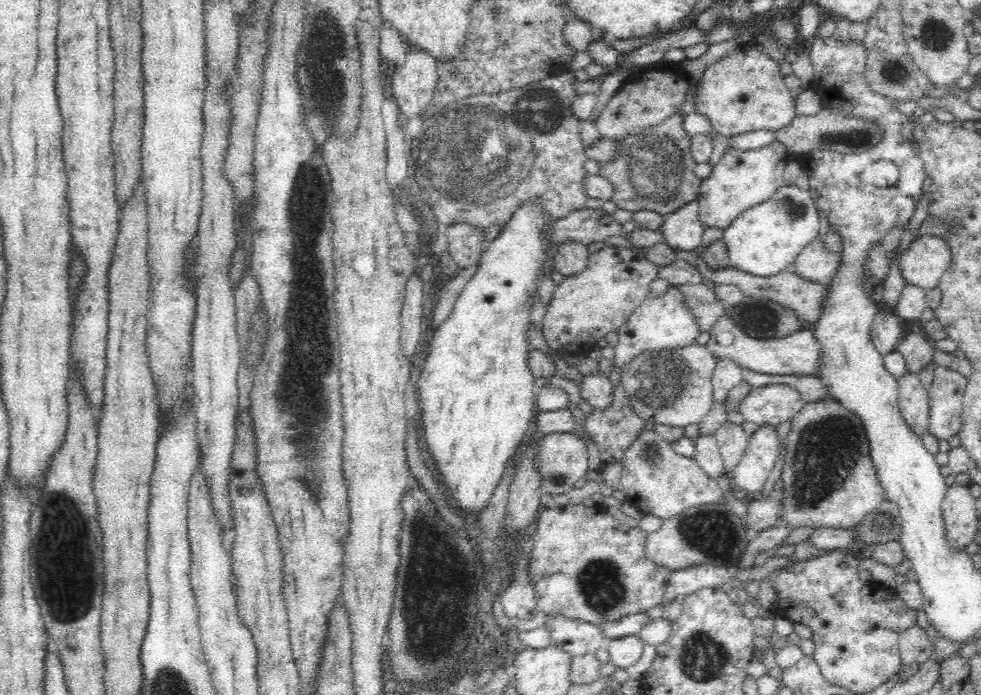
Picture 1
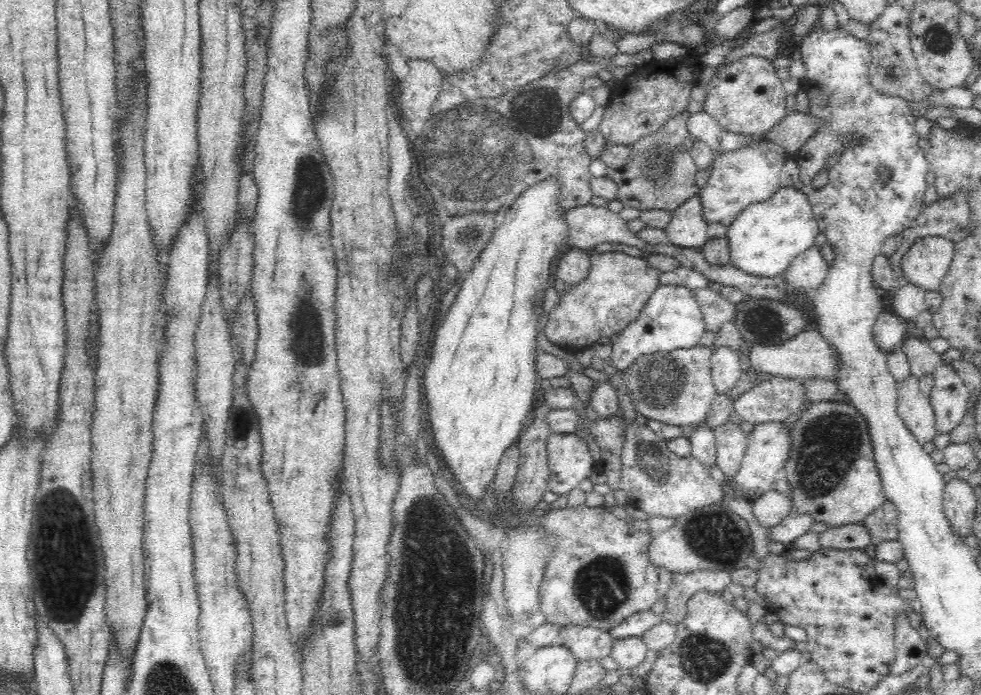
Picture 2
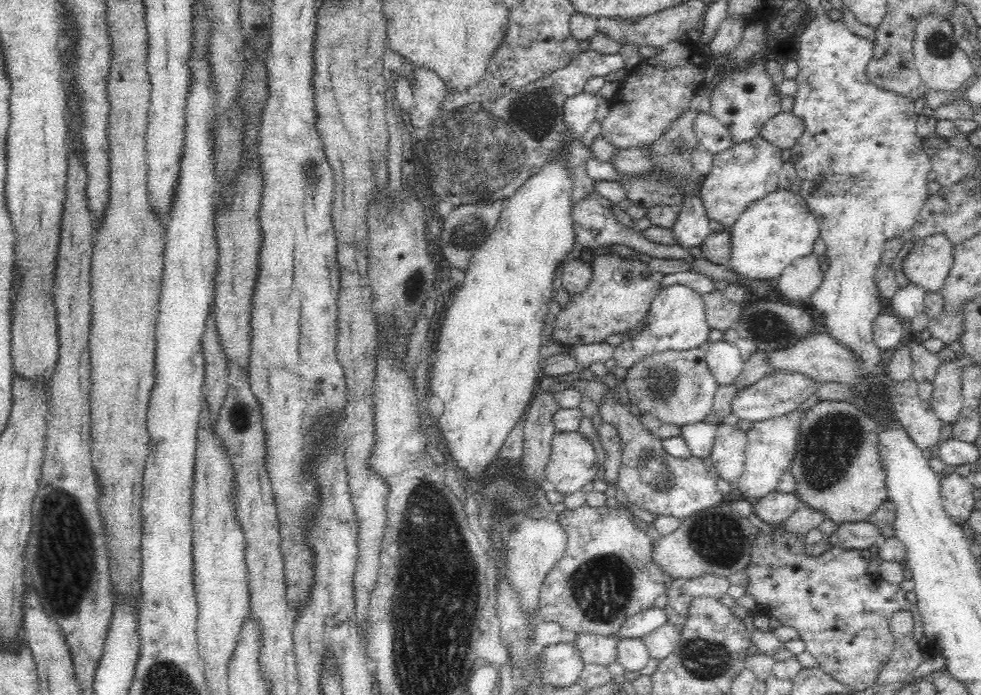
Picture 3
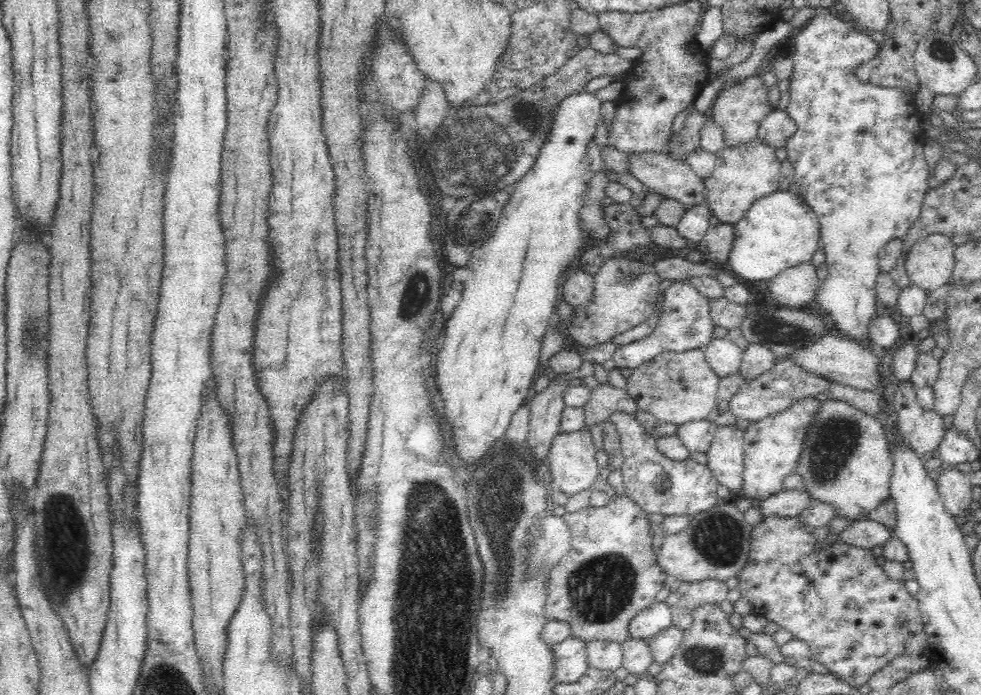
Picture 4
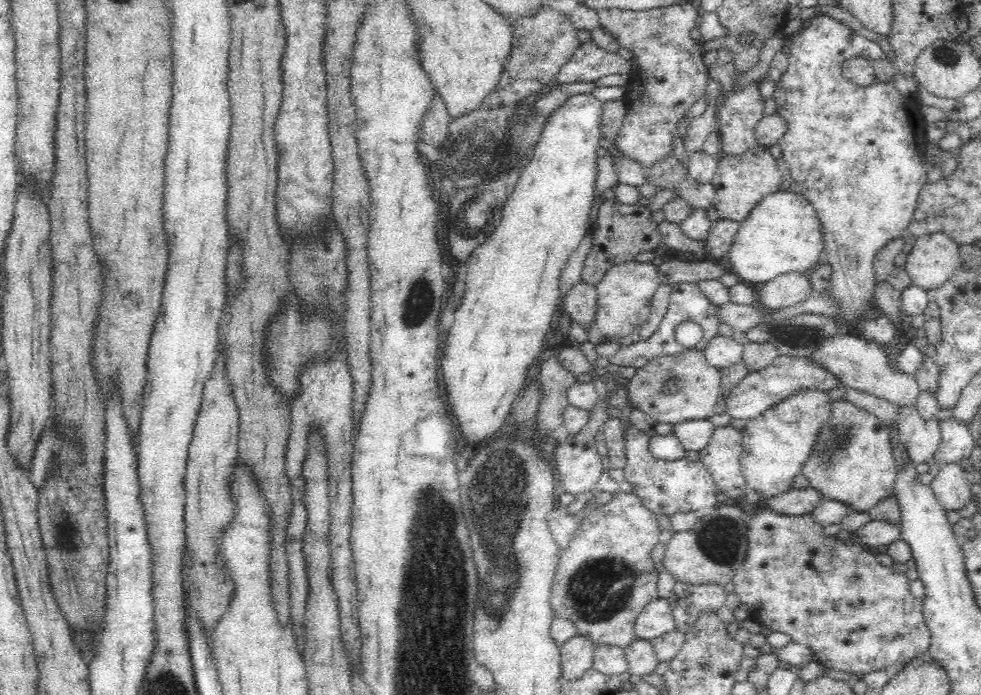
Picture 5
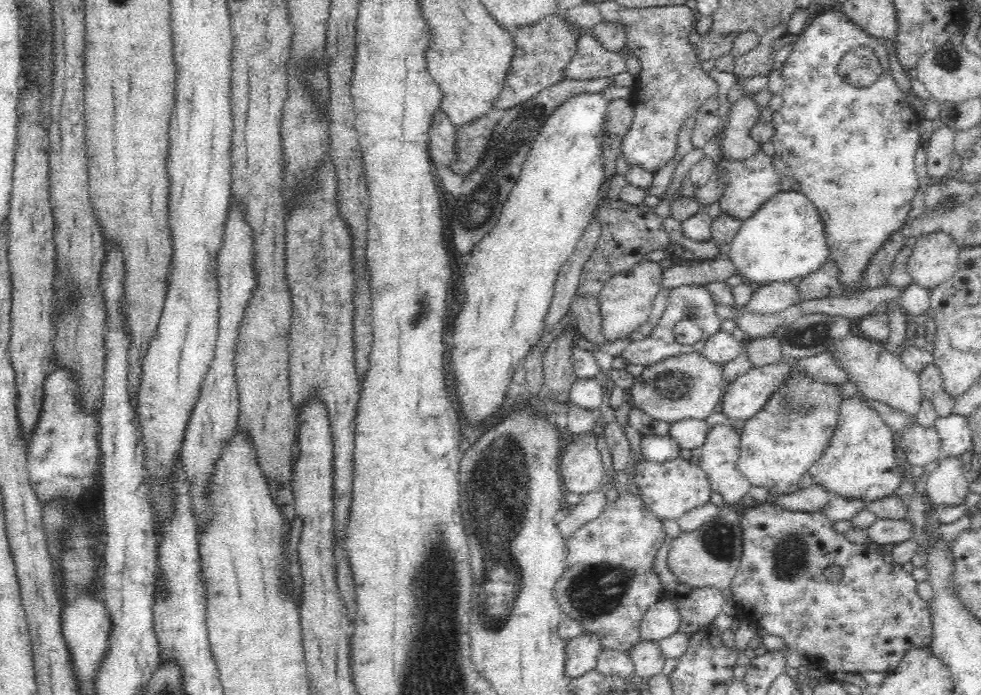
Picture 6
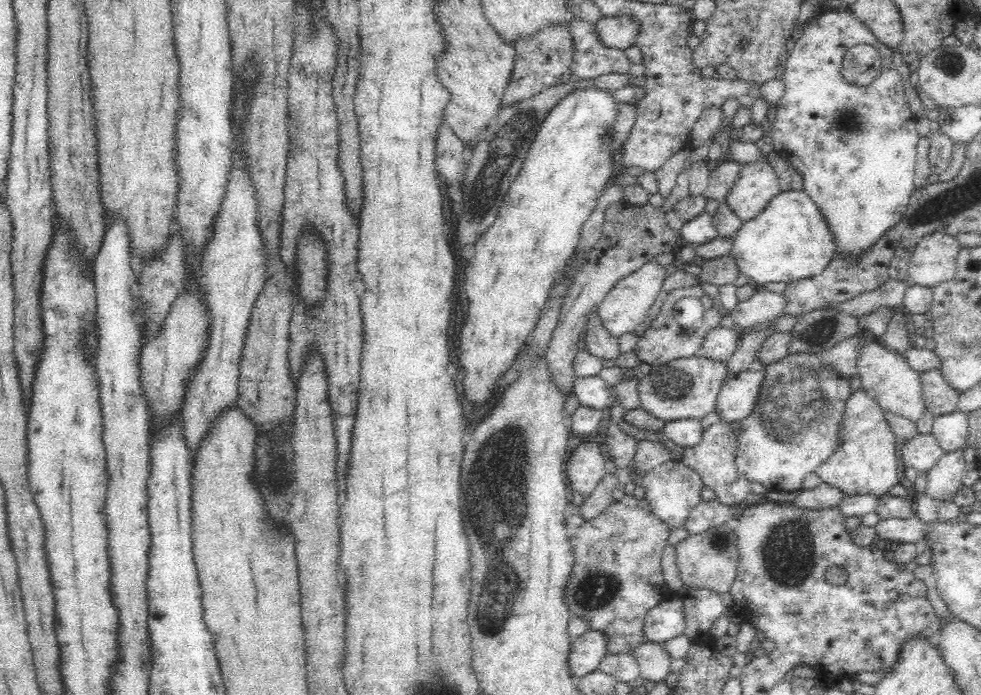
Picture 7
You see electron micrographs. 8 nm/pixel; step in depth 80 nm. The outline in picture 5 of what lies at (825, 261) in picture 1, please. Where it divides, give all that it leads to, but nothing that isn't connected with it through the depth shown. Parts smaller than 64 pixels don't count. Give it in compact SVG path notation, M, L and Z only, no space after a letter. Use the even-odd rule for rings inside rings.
M793 272L765 282L754 304L766 311L774 311L798 304L812 293L808 275Z

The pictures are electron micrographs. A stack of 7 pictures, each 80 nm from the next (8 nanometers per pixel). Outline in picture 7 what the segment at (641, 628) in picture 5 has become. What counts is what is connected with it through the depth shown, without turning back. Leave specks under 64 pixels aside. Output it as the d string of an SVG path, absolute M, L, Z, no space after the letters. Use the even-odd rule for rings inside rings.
M670 598L651 608L646 616L645 639L662 644L685 634L685 610L682 598Z

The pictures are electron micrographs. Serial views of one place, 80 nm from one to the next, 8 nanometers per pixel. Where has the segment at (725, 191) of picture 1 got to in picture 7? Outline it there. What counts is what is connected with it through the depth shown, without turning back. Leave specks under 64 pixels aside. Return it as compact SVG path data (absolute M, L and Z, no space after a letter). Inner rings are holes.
M764 157L760 162L744 163L741 166L725 203L734 210L741 223L746 223L759 216L770 200L782 191L772 165Z

